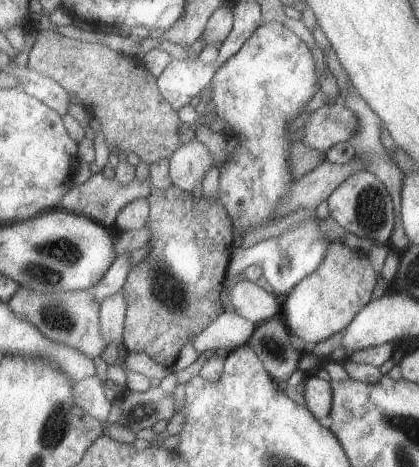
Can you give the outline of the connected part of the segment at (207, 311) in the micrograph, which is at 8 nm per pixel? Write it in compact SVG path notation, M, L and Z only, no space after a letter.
M173 184L166 190L160 190L154 185L151 189L148 195L150 210L147 224L148 230L152 232L148 240L150 250L145 260L132 268L124 286L129 306L125 343L131 353L146 353L164 368L171 368L180 350L188 342L196 340L224 312L220 292L233 251L233 226L219 198L210 201L202 196L196 200L192 193L184 192Z

